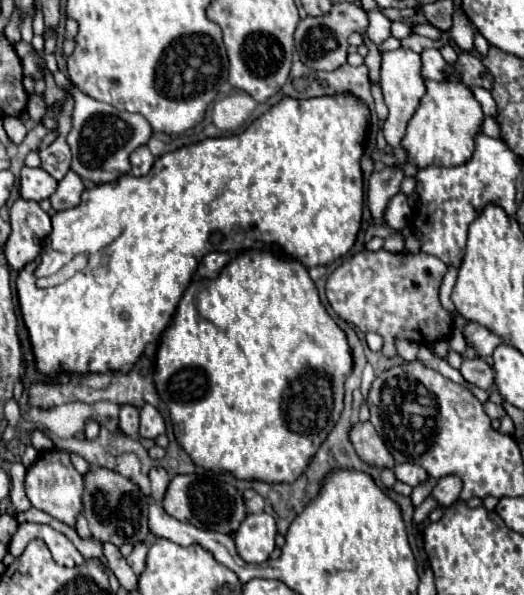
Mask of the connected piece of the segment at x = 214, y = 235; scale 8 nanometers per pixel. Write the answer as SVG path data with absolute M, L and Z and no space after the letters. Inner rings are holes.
M336 95L336 97L316 97L316 99L290 99L284 97L278 105L274 105L270 111L266 111L262 117L258 117L248 129L244 129L240 135L228 135L228 137L216 137L216 139L204 139L198 145L180 147L172 153L166 153L156 159L152 171L144 177L132 177L122 175L114 183L96 185L94 189L86 189L82 193L82 201L74 209L56 211L52 215L52 231L48 235L48 243L44 245L44 251L38 257L38 263L32 273L28 269L22 269L16 279L18 289L18 301L20 301L20 313L24 319L24 325L30 335L30 345L36 361L36 369L42 375L54 377L60 373L124 373L132 371L138 357L144 353L144 347L148 343L154 343L160 339L162 331L170 323L176 305L192 281L192 275L196 273L196 267L200 259L208 251L224 251L224 253L240 253L248 249L260 249L260 243L266 247L278 251L284 257L292 257L300 263L304 263L306 269L316 265L328 265L346 255L360 231L362 221L362 203L364 203L364 191L362 191L362 169L360 169L360 157L364 153L364 135L368 125L370 111L360 99L352 99L352 95ZM76 255L88 255L88 263L82 271L78 271L72 279L68 279L62 285L56 287L38 287L36 279L50 277L56 271L60 271L66 263L70 263Z

